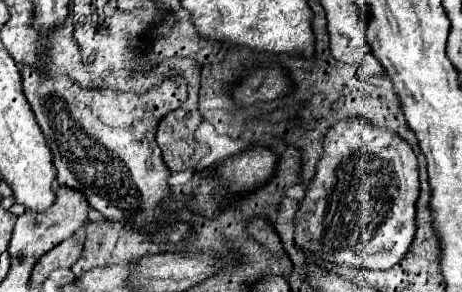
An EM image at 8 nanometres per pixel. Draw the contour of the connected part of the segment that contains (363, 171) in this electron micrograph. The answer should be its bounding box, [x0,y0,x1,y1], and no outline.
[294,118,418,270]

